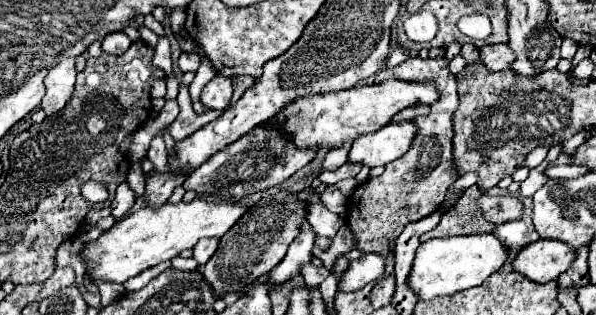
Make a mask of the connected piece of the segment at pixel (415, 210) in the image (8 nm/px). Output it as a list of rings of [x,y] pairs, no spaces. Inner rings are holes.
[[[409,58],[407,62],[395,68],[381,70],[375,76],[375,82],[383,82],[385,78],[435,84],[437,90],[441,92],[441,98],[435,102],[435,106],[431,106],[429,116],[415,118],[419,134],[413,146],[399,160],[385,166],[385,172],[379,178],[369,178],[367,182],[359,184],[349,198],[345,222],[351,234],[355,236],[355,248],[363,254],[375,252],[385,258],[385,272],[377,282],[385,280],[387,276],[393,276],[393,258],[395,258],[393,250],[401,230],[409,222],[421,220],[433,214],[435,210],[439,210],[449,186],[459,178],[457,168],[453,166],[453,148],[451,148],[451,138],[453,138],[451,116],[459,106],[459,98],[457,98],[457,78],[449,72],[449,60],[447,58],[439,58],[439,60]],[[349,208],[353,208],[353,212],[349,212]]]

